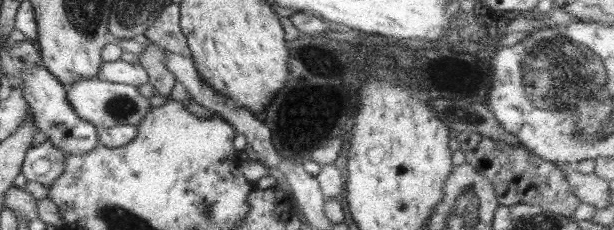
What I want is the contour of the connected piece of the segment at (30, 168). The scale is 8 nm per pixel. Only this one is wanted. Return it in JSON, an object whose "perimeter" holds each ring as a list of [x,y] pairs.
{"perimeter":[[[45,140],[40,145],[31,146],[22,164],[23,176],[29,182],[39,182],[43,186],[48,186],[63,174],[66,168],[64,153],[56,149],[49,140]]]}

